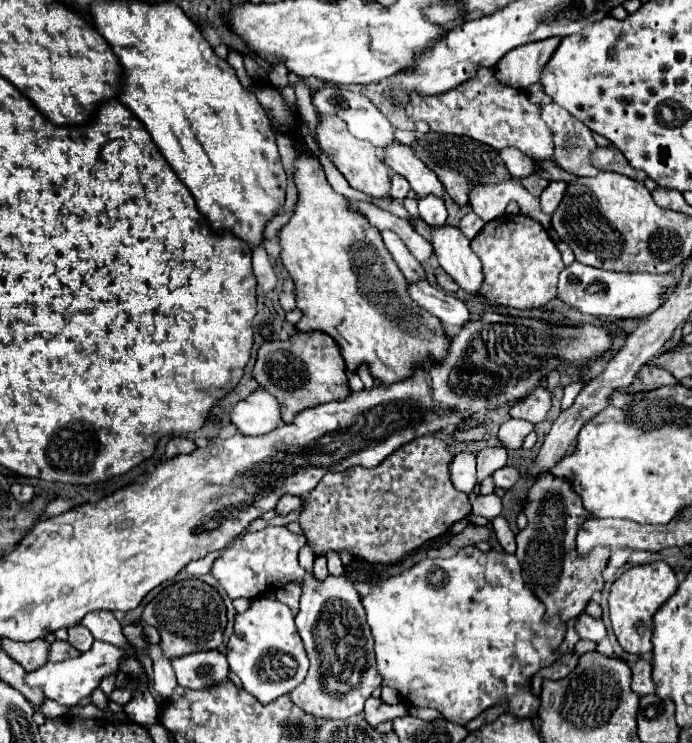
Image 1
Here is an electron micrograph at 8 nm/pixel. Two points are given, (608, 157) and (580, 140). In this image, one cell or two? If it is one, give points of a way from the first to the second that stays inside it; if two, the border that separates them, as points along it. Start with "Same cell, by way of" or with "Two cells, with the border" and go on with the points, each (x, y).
Two cells, with the border (597, 145), (591, 151), (591, 156), (589, 157), (589, 159), (591, 165), (595, 166), (599, 171)

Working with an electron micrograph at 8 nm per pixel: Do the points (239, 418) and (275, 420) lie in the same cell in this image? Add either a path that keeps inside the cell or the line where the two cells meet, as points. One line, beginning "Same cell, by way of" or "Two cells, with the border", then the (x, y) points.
Same cell, by way of (257, 413)

